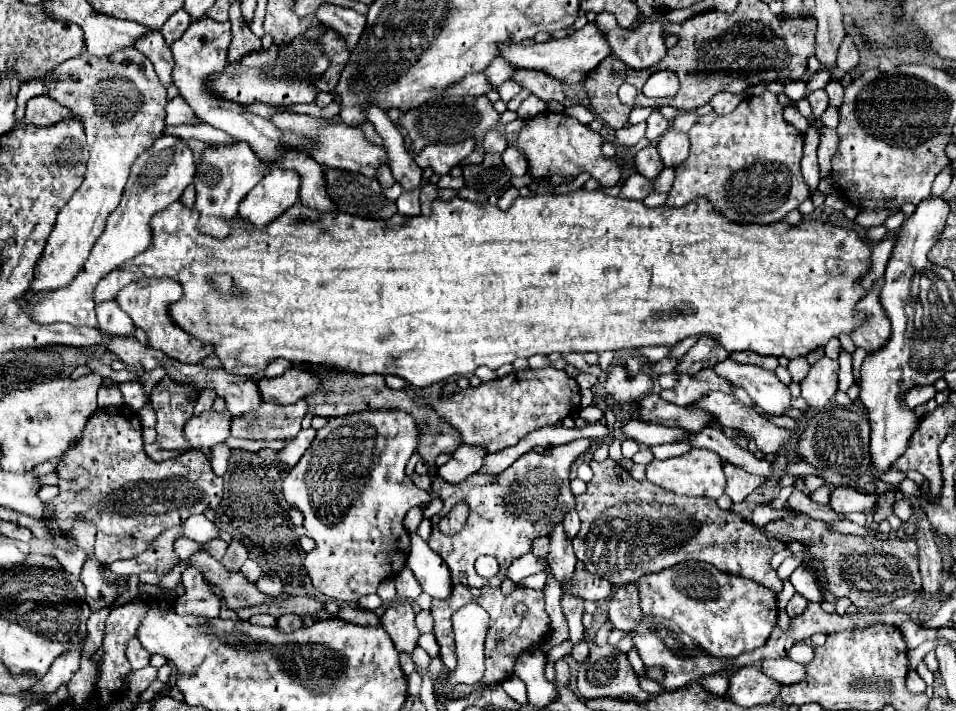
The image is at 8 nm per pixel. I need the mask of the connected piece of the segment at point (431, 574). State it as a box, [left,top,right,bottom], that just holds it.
[406,533,452,599]

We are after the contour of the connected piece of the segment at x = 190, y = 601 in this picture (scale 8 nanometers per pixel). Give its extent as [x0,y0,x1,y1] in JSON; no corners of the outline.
[174,569,220,617]

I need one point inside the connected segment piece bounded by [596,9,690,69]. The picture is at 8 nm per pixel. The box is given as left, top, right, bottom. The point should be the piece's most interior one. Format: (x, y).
(640, 49)

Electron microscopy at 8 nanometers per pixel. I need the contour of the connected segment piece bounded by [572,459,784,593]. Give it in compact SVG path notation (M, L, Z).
M592 459L590 467L594 477L586 491L576 497L582 525L572 543L576 557L592 575L604 577L612 585L626 585L682 561L706 561L724 573L754 579L774 593L782 591L782 581L770 565L770 557L784 549L782 541L768 539L734 511L728 511L728 537L710 537L722 525L722 511L714 499L684 497L654 487L650 481L636 481L612 459L602 463Z

